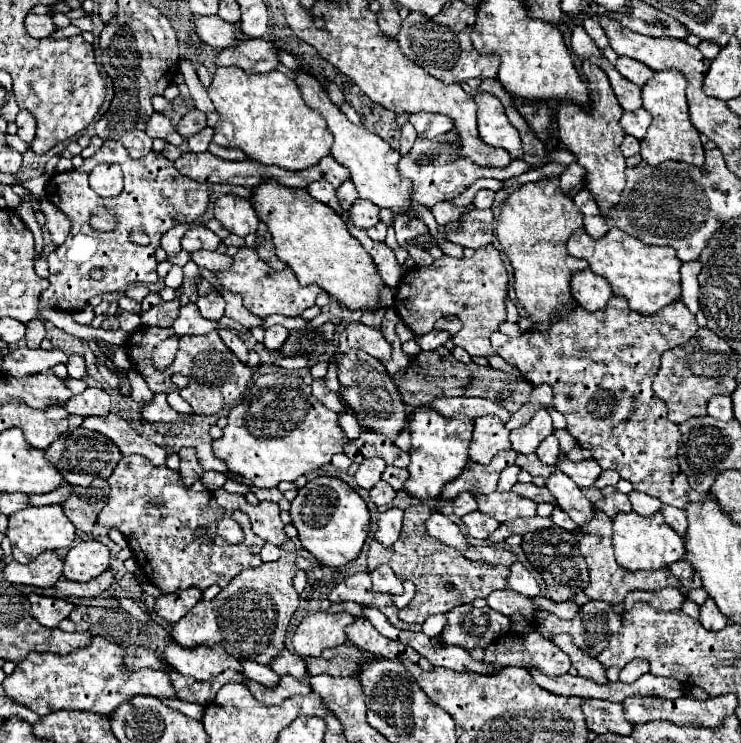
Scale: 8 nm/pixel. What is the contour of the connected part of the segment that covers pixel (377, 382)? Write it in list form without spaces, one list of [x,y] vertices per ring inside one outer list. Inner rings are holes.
[[[351,352],[339,358],[339,396],[353,410],[359,424],[367,430],[383,434],[387,440],[395,440],[407,428],[405,402],[387,374],[385,366],[365,352]]]

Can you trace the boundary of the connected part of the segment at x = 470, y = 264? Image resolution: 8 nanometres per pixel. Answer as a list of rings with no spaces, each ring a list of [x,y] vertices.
[[[489,244],[479,248],[471,258],[443,256],[429,268],[413,268],[403,274],[397,288],[395,308],[415,336],[423,336],[433,330],[439,318],[457,316],[463,326],[453,338],[455,346],[465,348],[469,356],[489,356],[493,354],[489,338],[499,330],[499,324],[505,322],[507,282],[501,254]]]

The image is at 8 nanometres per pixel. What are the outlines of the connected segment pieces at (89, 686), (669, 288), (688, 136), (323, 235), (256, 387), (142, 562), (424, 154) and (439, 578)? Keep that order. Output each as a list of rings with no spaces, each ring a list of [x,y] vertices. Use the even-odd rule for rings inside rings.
[[[95,636],[91,640],[91,646],[65,656],[53,652],[29,652],[29,656],[21,664],[17,664],[15,672],[5,678],[3,688],[13,702],[23,704],[39,716],[47,716],[49,712],[57,710],[81,710],[109,716],[117,708],[117,704],[139,694],[149,694],[161,700],[175,698],[175,690],[169,682],[167,672],[147,668],[127,672],[127,668],[123,666],[123,658],[125,648],[101,636]]]
[[[581,228],[569,238],[567,252],[575,258],[585,258],[589,268],[611,284],[613,294],[623,296],[629,302],[629,308],[635,312],[653,314],[663,306],[677,302],[681,296],[681,260],[677,260],[673,248],[647,246],[619,228],[611,228],[601,240],[593,240]]]
[[[663,70],[663,72],[655,72],[655,76],[651,80],[647,80],[647,84],[641,88],[643,90],[643,108],[647,112],[651,112],[651,116],[653,116],[647,136],[641,142],[641,156],[651,166],[657,166],[665,160],[679,160],[679,162],[687,162],[691,166],[701,166],[705,160],[699,132],[689,122],[685,86],[687,86],[687,80],[679,70]]]
[[[265,180],[253,190],[253,208],[259,220],[267,226],[275,254],[285,262],[301,284],[319,284],[333,300],[349,310],[379,310],[379,292],[383,280],[373,258],[363,246],[349,236],[347,224],[329,206],[313,200],[305,188],[285,188],[275,180]]]
[[[269,372],[261,374],[251,386],[245,400],[229,410],[229,424],[223,428],[223,438],[213,442],[215,456],[225,460],[229,470],[253,480],[257,488],[275,488],[279,482],[293,482],[297,476],[309,474],[331,462],[333,454],[343,452],[343,446],[349,442],[343,428],[339,426],[339,414],[327,410],[307,386],[301,374],[281,374]]]
[[[125,456],[119,460],[117,468],[113,470],[113,474],[107,478],[109,486],[111,486],[111,494],[109,500],[105,504],[105,508],[99,512],[97,516],[97,524],[105,526],[105,528],[117,528],[129,542],[129,548],[135,552],[135,558],[139,562],[139,568],[143,570],[143,574],[147,576],[149,582],[153,582],[157,588],[161,588],[163,592],[176,592],[187,589],[191,586],[195,588],[209,588],[211,584],[219,584],[221,588],[227,586],[241,570],[247,568],[255,568],[261,566],[261,558],[259,558],[259,550],[265,542],[261,542],[253,530],[251,530],[251,522],[249,516],[243,514],[241,510],[233,512],[235,522],[241,524],[243,532],[245,532],[245,540],[241,544],[229,544],[225,542],[219,534],[217,534],[217,520],[223,518],[225,510],[213,500],[213,492],[203,490],[203,492],[193,492],[189,488],[185,488],[181,484],[179,472],[169,470],[167,466],[153,466],[147,458],[143,456]],[[151,498],[163,498],[163,506],[153,508],[149,504]]]
[[[449,130],[447,134],[441,134],[439,140],[429,140],[425,136],[417,136],[413,148],[401,156],[399,160],[399,174],[403,178],[409,178],[413,182],[413,202],[431,208],[433,204],[441,202],[441,200],[453,200],[455,196],[459,196],[463,190],[467,190],[477,178],[497,178],[497,180],[509,180],[515,178],[523,172],[527,172],[527,164],[523,160],[513,160],[507,168],[503,170],[493,170],[493,168],[481,168],[477,164],[473,164],[469,158],[457,156],[457,144],[459,144],[459,136],[457,130]]]
[[[427,504],[409,506],[405,510],[399,540],[391,546],[383,546],[373,540],[367,552],[367,572],[373,572],[377,566],[387,564],[389,568],[393,568],[399,580],[411,580],[415,584],[415,598],[403,610],[399,610],[399,618],[409,624],[423,624],[431,614],[445,614],[455,606],[469,604],[475,598],[487,598],[495,590],[505,590],[509,578],[509,568],[467,560],[461,552],[443,546],[439,540],[429,536],[429,532],[425,532],[425,520],[429,520],[435,510],[437,508],[427,510]]]

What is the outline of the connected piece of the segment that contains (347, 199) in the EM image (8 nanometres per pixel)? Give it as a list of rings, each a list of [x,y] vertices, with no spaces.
[[[351,180],[343,182],[343,186],[337,190],[337,198],[339,198],[339,204],[343,206],[345,212],[353,206],[353,202],[355,202],[359,196],[357,196],[357,190],[353,188],[353,182],[351,182]]]

